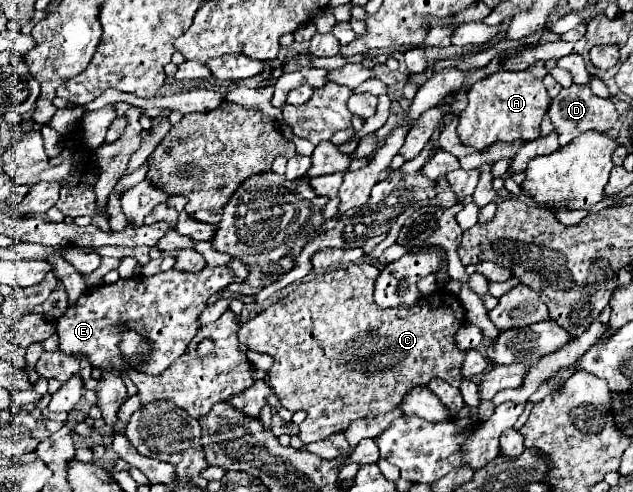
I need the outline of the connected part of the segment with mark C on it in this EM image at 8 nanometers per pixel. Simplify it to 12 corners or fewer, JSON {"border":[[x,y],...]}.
{"border":[[369,262],[239,330],[305,444],[457,388],[447,290],[383,310]]}

